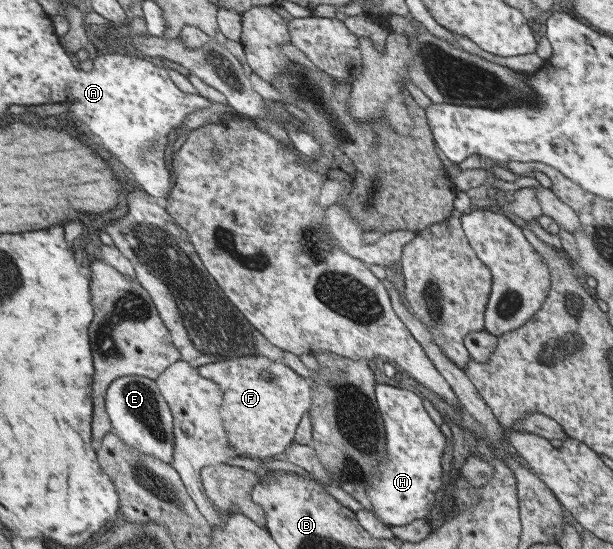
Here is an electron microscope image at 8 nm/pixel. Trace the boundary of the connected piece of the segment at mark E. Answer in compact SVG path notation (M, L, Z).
M144 376L119 377L108 388L106 408L114 427L112 433L143 454L157 457L166 463L174 461L175 417L156 380Z

